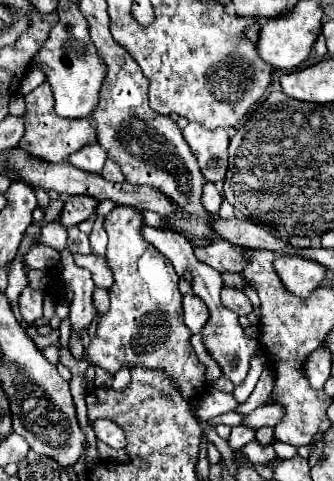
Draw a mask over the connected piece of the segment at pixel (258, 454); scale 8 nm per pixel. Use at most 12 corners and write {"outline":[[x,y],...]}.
{"outline":[[256,439],[240,447],[254,465],[266,465],[276,457],[272,445],[262,447]]}

